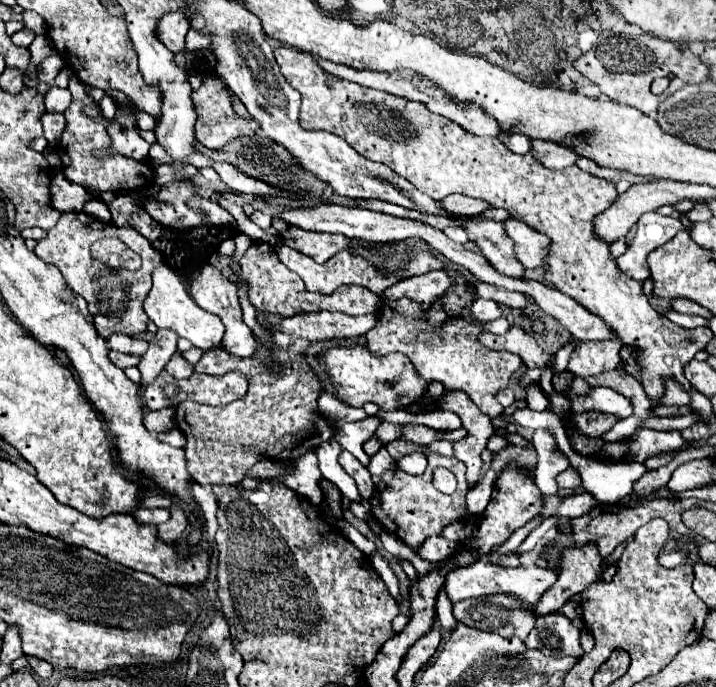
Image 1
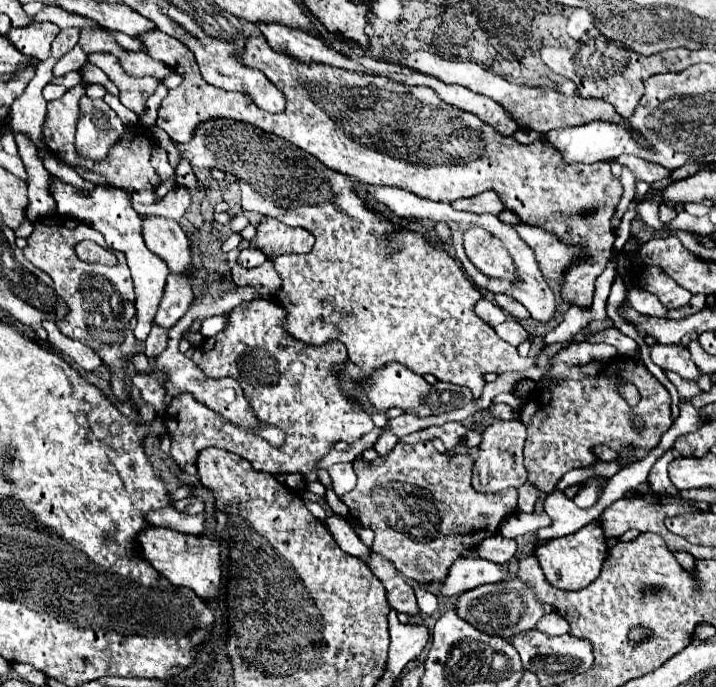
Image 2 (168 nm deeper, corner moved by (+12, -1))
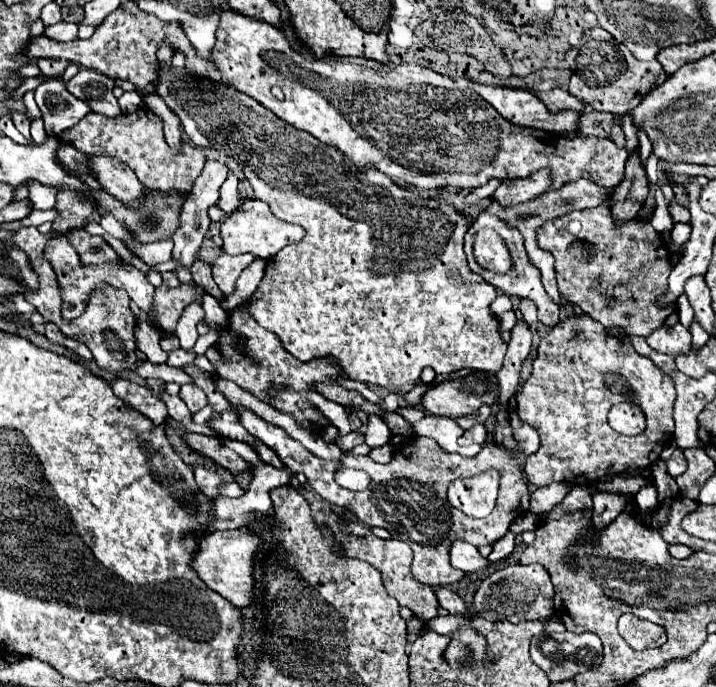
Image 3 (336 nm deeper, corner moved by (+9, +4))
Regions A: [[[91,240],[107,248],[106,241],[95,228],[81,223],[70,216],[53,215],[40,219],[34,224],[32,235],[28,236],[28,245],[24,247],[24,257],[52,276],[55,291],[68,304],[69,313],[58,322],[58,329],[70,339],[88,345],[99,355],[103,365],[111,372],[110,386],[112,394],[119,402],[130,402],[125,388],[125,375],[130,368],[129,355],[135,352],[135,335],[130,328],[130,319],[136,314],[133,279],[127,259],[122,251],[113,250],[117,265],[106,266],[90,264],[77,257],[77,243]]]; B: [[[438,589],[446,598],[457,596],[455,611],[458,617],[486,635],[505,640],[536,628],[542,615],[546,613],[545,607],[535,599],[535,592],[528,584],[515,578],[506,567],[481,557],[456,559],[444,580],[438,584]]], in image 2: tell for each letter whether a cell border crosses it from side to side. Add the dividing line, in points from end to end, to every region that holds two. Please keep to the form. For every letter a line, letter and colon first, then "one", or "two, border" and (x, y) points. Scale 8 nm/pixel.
A: one
B: two, border (515, 578), (476, 586), (457, 596)

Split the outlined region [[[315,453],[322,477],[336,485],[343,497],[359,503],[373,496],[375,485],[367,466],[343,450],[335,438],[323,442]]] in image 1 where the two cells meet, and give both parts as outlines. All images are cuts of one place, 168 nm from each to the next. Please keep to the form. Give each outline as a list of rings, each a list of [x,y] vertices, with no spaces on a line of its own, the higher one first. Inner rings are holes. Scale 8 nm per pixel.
[[[335,438],[323,442],[323,444],[315,450],[320,473],[322,477],[340,489],[340,493],[343,494],[343,497],[352,503],[362,502],[363,498],[360,497],[355,480],[348,475],[346,470],[344,470],[342,465],[338,462],[338,457],[342,452],[343,448],[338,444]]]
[[[343,450],[338,457],[338,462],[346,470],[348,475],[356,482],[360,497],[369,500],[375,491],[375,485],[372,481],[371,473],[367,466],[361,464],[350,452]]]

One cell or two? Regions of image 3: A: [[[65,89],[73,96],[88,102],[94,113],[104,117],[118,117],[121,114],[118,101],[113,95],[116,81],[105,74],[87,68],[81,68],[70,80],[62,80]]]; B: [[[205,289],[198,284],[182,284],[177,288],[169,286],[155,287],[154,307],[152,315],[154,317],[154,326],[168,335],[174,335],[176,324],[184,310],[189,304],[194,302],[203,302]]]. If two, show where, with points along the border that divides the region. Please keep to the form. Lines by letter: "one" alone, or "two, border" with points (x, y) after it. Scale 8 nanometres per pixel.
A: one
B: one

